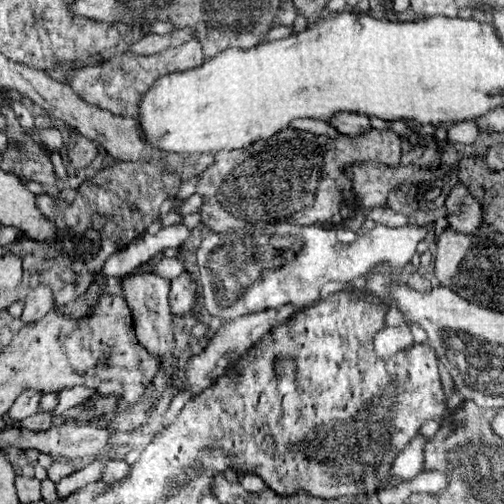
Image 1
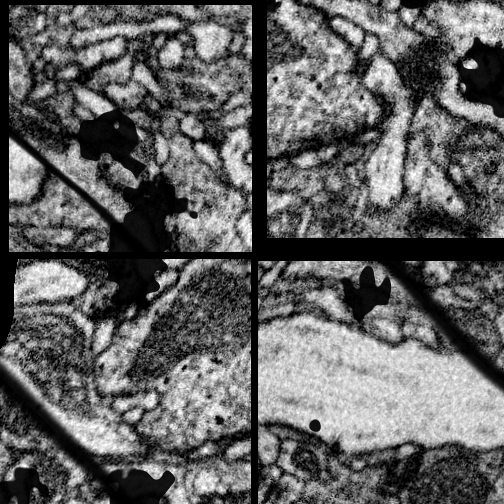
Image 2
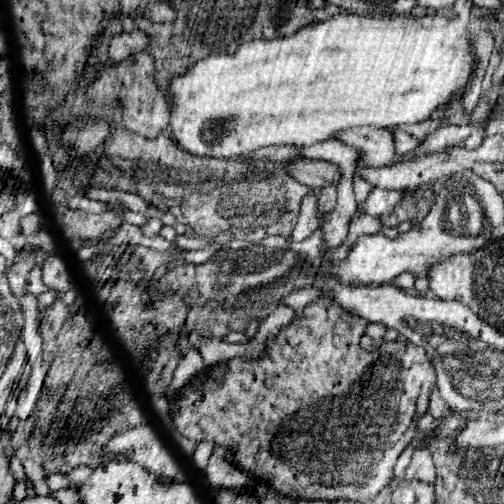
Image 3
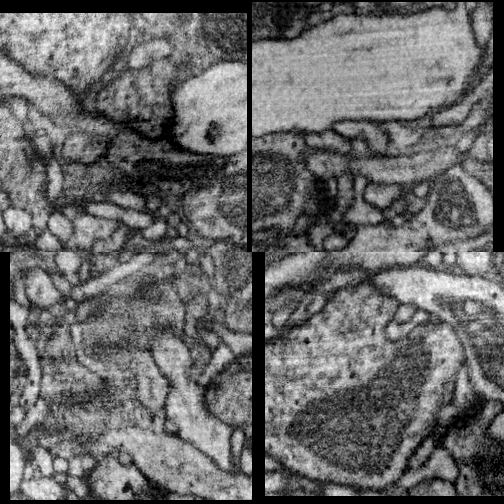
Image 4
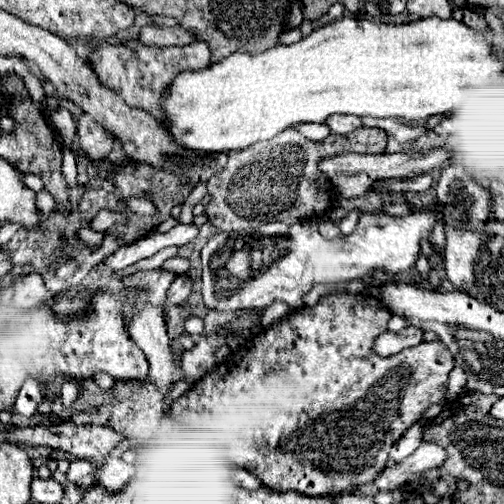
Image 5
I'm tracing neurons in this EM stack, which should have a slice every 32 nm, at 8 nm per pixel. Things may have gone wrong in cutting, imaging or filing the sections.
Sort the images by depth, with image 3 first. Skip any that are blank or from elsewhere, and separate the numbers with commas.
3, 4, 2, 5, 1

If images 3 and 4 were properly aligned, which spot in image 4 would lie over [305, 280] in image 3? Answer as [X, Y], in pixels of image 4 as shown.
[333, 265]

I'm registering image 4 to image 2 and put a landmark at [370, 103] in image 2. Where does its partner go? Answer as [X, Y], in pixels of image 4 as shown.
[212, 411]

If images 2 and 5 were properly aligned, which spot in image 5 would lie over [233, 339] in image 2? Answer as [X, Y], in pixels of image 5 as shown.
[308, 424]

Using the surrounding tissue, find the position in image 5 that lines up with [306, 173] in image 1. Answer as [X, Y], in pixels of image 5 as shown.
[292, 173]

